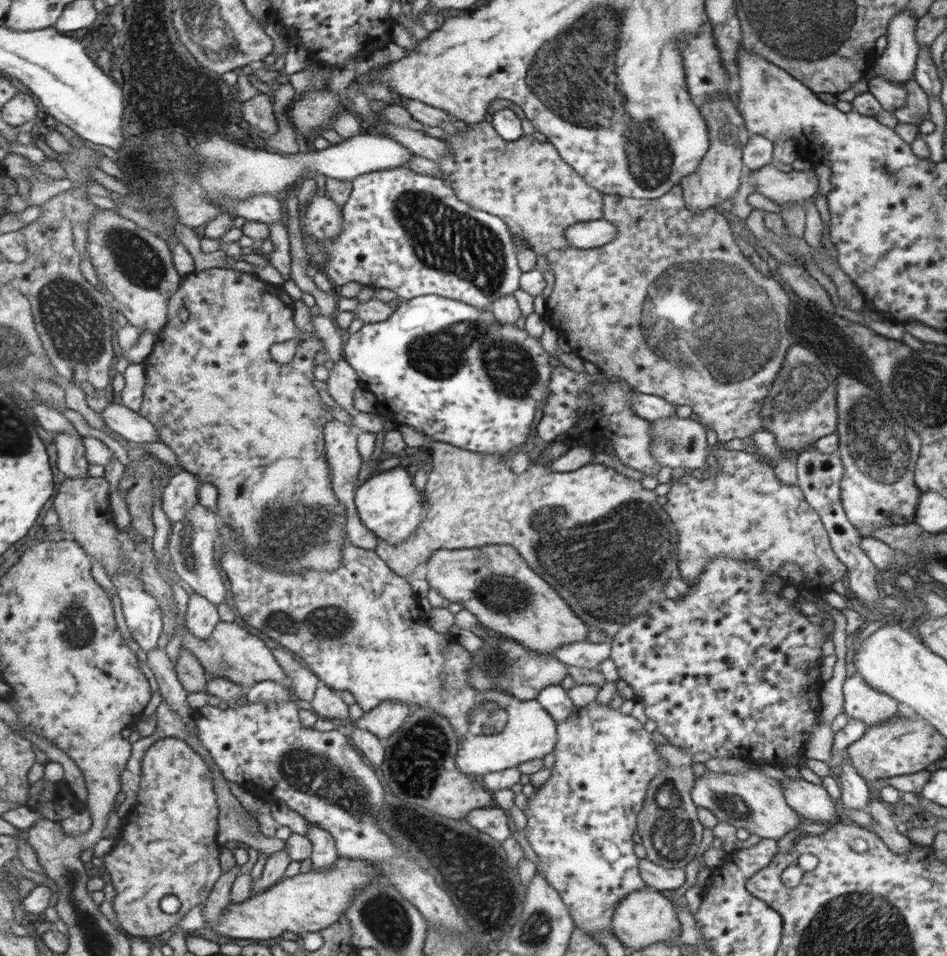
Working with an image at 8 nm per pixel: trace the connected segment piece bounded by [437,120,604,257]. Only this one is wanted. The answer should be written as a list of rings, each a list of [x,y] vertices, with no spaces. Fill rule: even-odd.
[[[486,120],[485,122],[476,122],[473,125],[467,124],[467,126],[470,129],[466,132],[457,130],[455,135],[446,134],[446,140],[443,142],[446,144],[449,151],[447,156],[444,156],[444,158],[438,160],[437,162],[440,166],[440,178],[452,187],[458,199],[468,203],[470,207],[485,211],[487,214],[497,215],[500,219],[502,219],[507,224],[508,230],[512,234],[513,244],[517,244],[517,242],[519,242],[521,246],[525,246],[527,250],[531,250],[535,256],[547,257],[549,254],[554,254],[554,252],[558,252],[559,250],[569,249],[566,231],[573,225],[602,218],[604,195],[596,188],[589,187],[588,183],[586,183],[584,179],[582,179],[580,175],[577,174],[576,171],[560,157],[556,147],[552,143],[549,143],[547,140],[541,143],[534,139],[531,135],[524,134],[522,134],[518,139],[512,141],[503,139],[496,133],[496,129],[492,126],[492,123],[489,120]]]

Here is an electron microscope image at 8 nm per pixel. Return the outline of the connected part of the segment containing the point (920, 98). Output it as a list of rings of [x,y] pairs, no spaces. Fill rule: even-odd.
[[[909,79],[904,82],[906,89],[906,103],[901,108],[892,111],[895,120],[918,126],[925,118],[929,119],[927,111],[927,97],[924,90],[914,81]]]

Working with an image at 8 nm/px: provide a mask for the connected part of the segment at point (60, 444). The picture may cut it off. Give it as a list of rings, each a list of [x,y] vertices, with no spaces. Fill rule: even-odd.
[[[57,432],[53,435],[57,448],[57,466],[66,478],[89,476],[89,461],[83,437],[79,434]]]

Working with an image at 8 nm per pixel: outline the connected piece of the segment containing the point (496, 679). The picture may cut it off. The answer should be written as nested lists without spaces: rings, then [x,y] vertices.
[[[488,631],[490,637],[495,640],[489,643],[483,638],[483,647],[478,651],[471,652],[472,668],[470,668],[468,683],[477,690],[499,689],[513,695],[521,701],[533,700],[539,696],[541,689],[546,686],[559,685],[567,674],[566,664],[560,660],[553,660],[553,655],[542,654],[528,647],[521,646],[510,638],[501,634]]]

